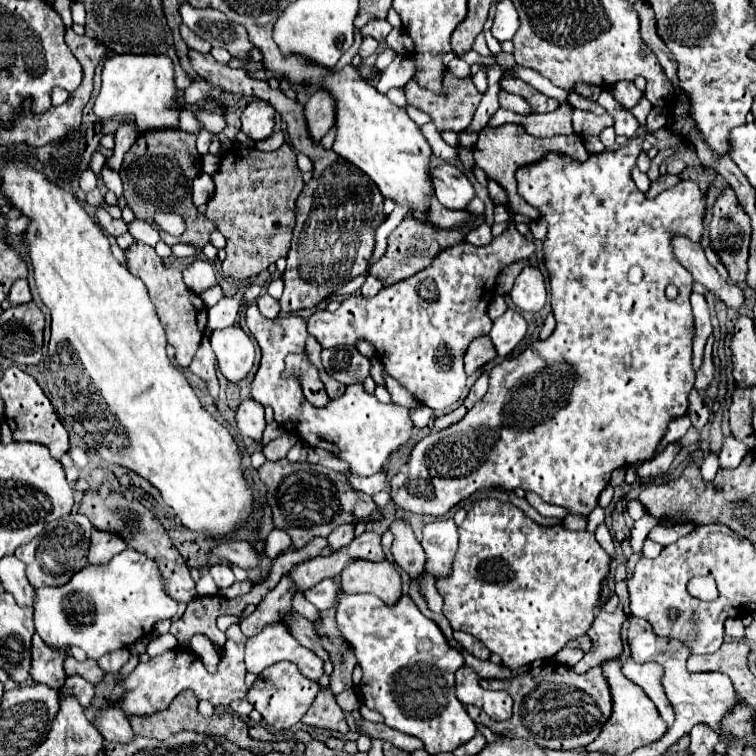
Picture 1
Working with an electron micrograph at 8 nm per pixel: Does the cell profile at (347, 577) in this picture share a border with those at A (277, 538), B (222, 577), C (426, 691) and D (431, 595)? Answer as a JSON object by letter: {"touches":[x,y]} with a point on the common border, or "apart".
{"A":"apart","B":"apart","C":{"touches":[376,596]},"D":"apart"}

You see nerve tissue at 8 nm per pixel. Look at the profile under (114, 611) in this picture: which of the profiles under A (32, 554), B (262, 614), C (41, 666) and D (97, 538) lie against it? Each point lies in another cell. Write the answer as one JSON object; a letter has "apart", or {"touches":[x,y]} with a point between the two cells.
{"A":{"touches":[64,583]},"B":"apart","C":{"touches":[41,638]},"D":{"touches":[109,560]}}

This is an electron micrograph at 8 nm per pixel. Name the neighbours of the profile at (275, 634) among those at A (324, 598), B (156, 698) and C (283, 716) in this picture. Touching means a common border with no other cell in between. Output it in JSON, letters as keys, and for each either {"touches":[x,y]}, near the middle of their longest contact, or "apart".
{"A":"apart","B":{"touches":[243,656]},"C":{"touches":[294,664]}}

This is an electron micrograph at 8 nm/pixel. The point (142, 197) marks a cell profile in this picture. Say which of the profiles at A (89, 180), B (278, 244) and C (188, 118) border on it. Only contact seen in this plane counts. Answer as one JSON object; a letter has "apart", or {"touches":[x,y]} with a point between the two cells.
{"A":"apart","B":{"touches":[210,219]},"C":{"touches":[186,132]}}

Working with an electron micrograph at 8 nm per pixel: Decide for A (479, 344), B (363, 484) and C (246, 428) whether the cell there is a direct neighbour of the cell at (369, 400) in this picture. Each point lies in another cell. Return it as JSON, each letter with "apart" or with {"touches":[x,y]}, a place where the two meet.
{"A":"apart","B":{"touches":[365,475]},"C":{"touches":[257,401]}}

